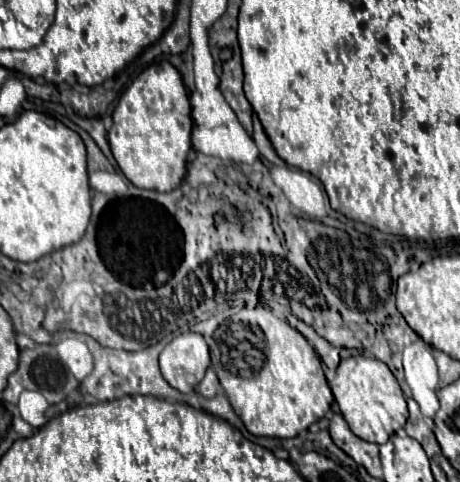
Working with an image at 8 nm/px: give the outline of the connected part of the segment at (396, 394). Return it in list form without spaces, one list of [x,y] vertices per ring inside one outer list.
[[[363,355],[341,359],[337,373],[330,382],[330,388],[351,431],[355,431],[355,435],[371,443],[379,445],[386,443],[389,435],[401,429],[409,417],[407,403],[397,379],[389,371],[389,367],[379,359]]]

